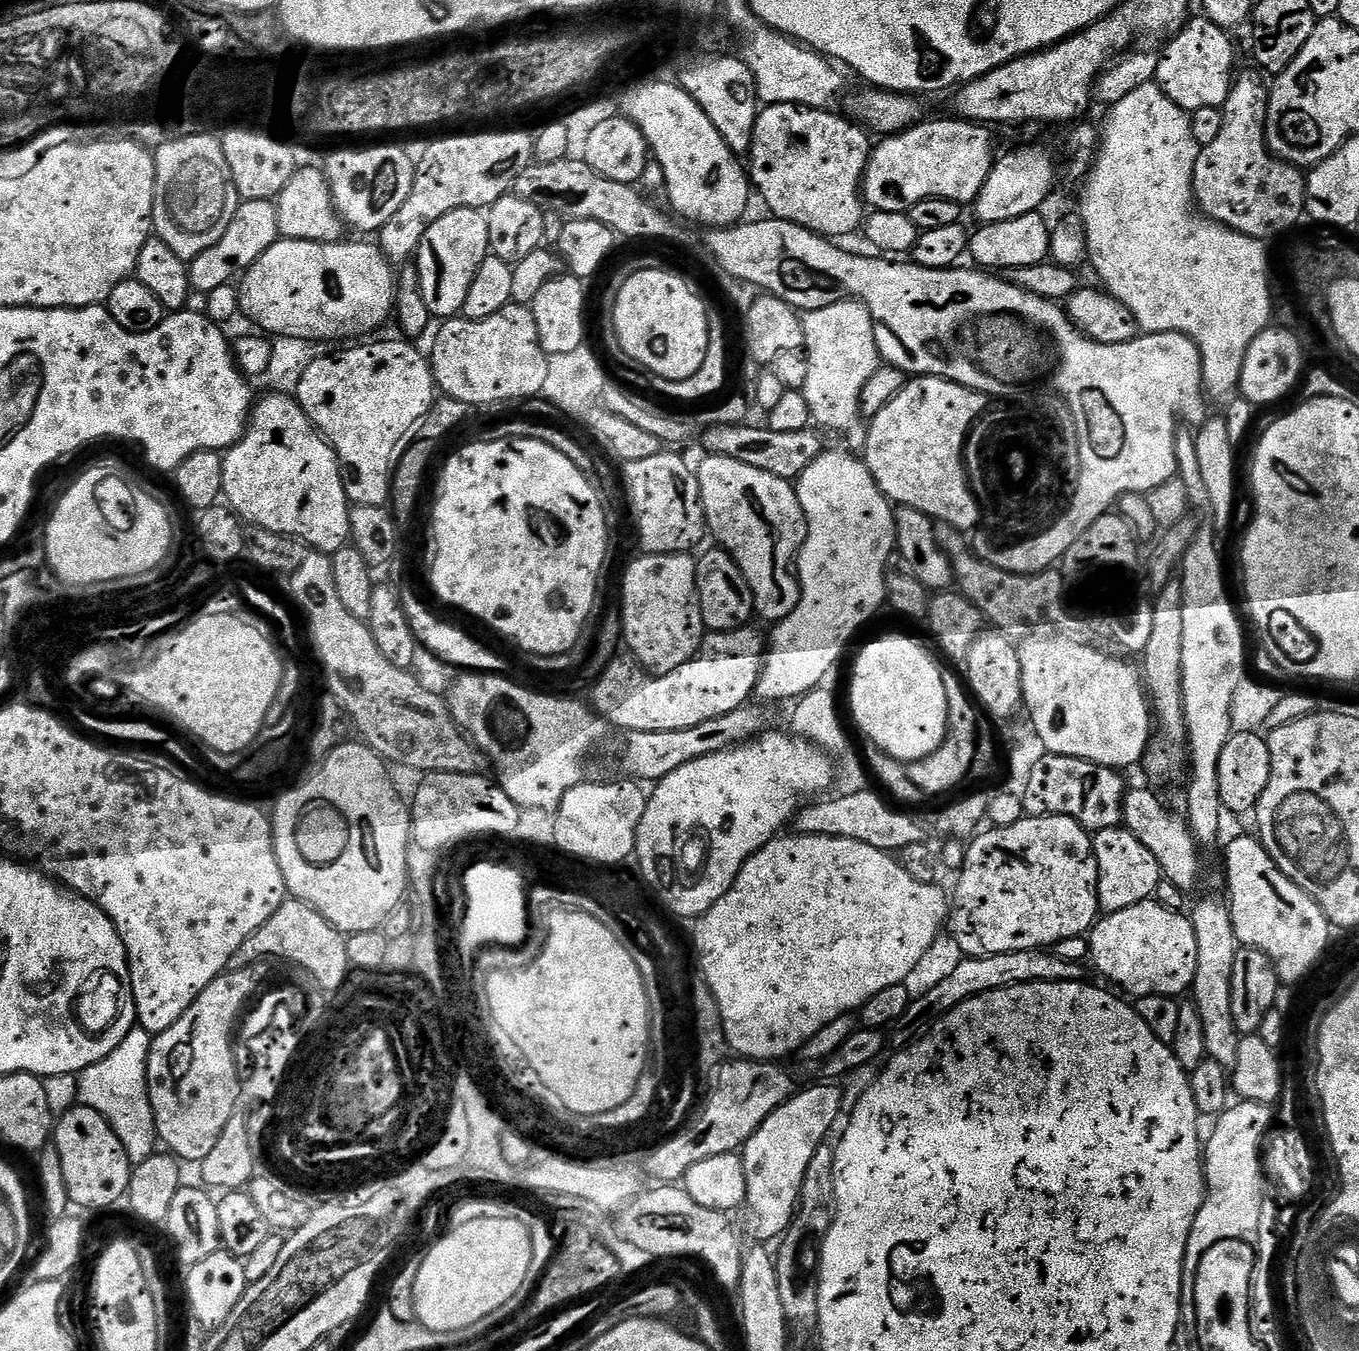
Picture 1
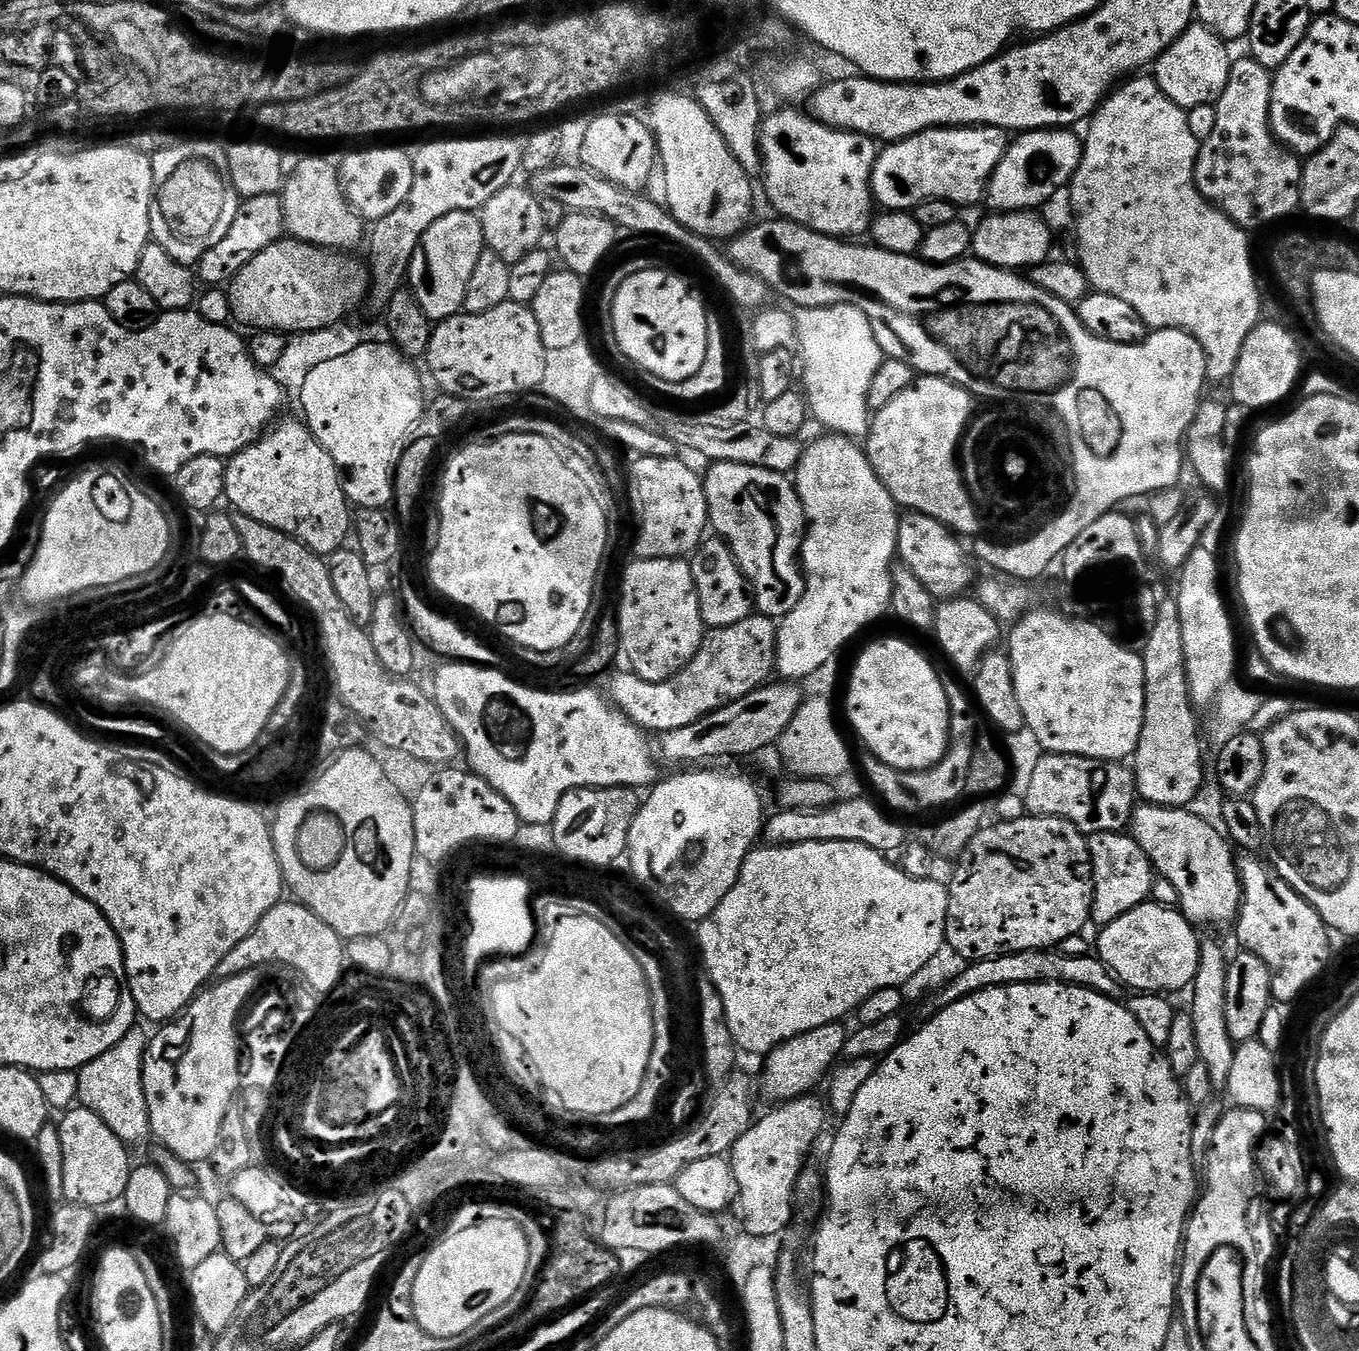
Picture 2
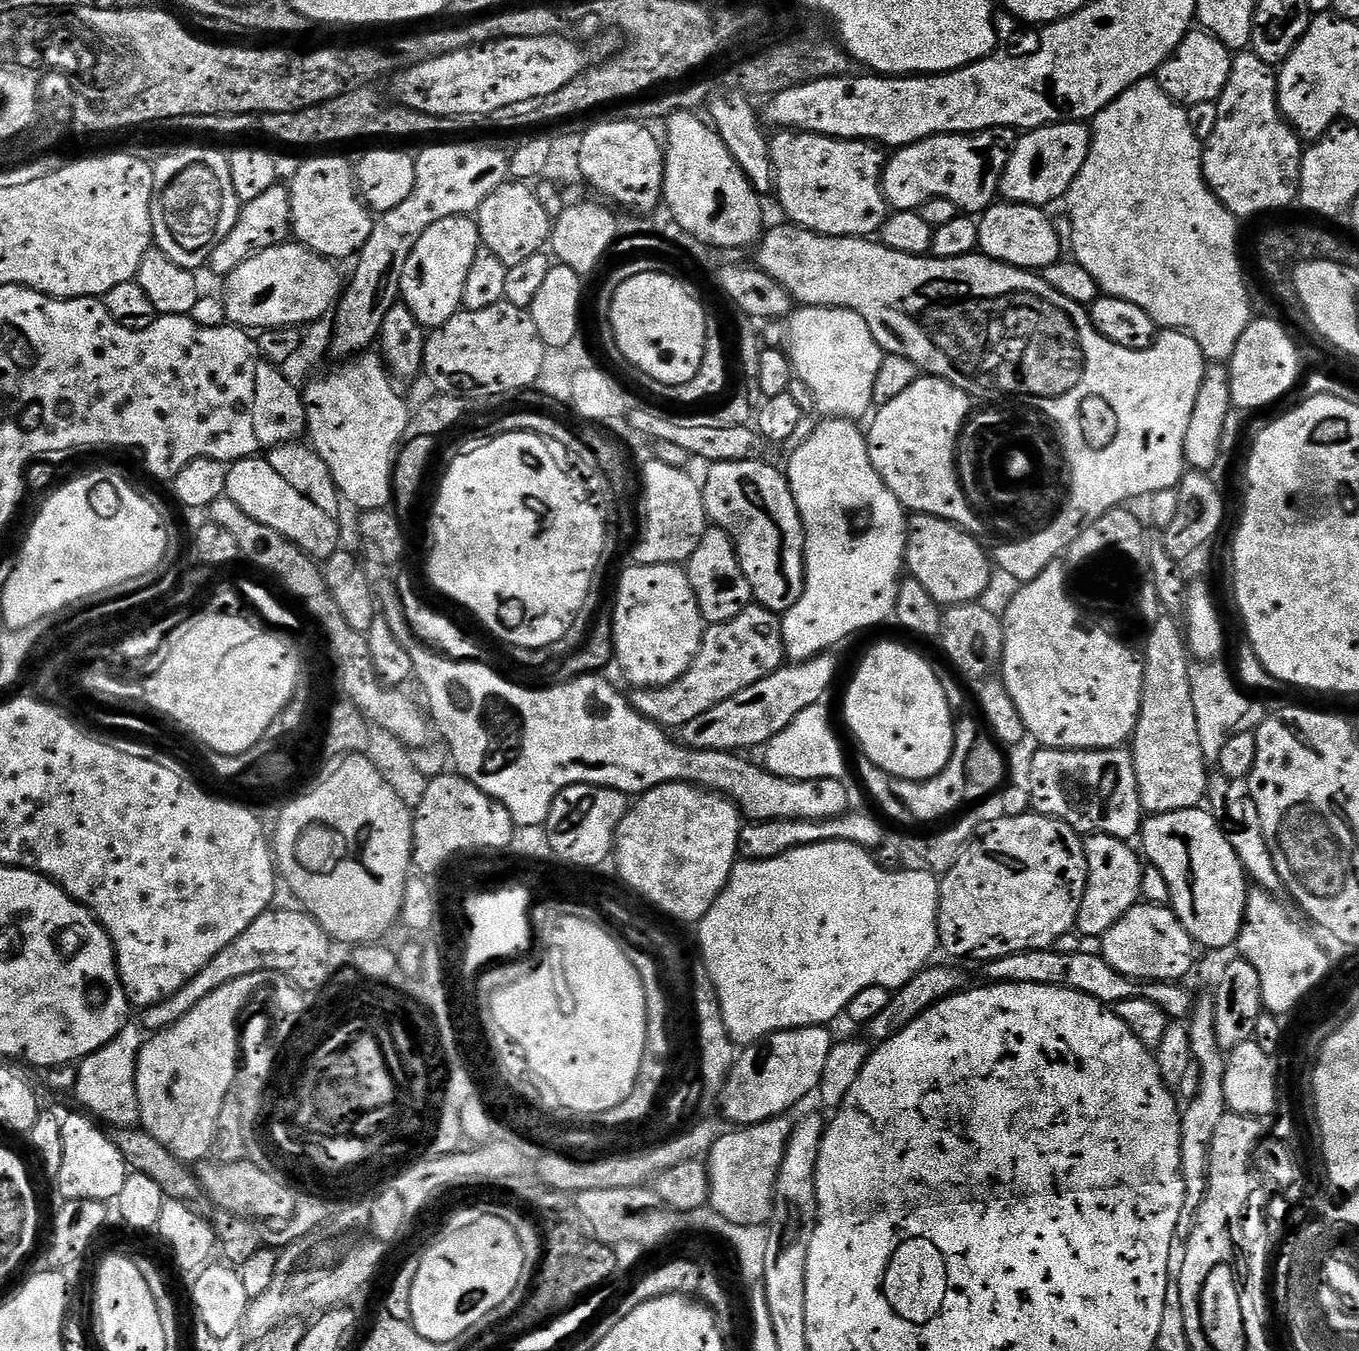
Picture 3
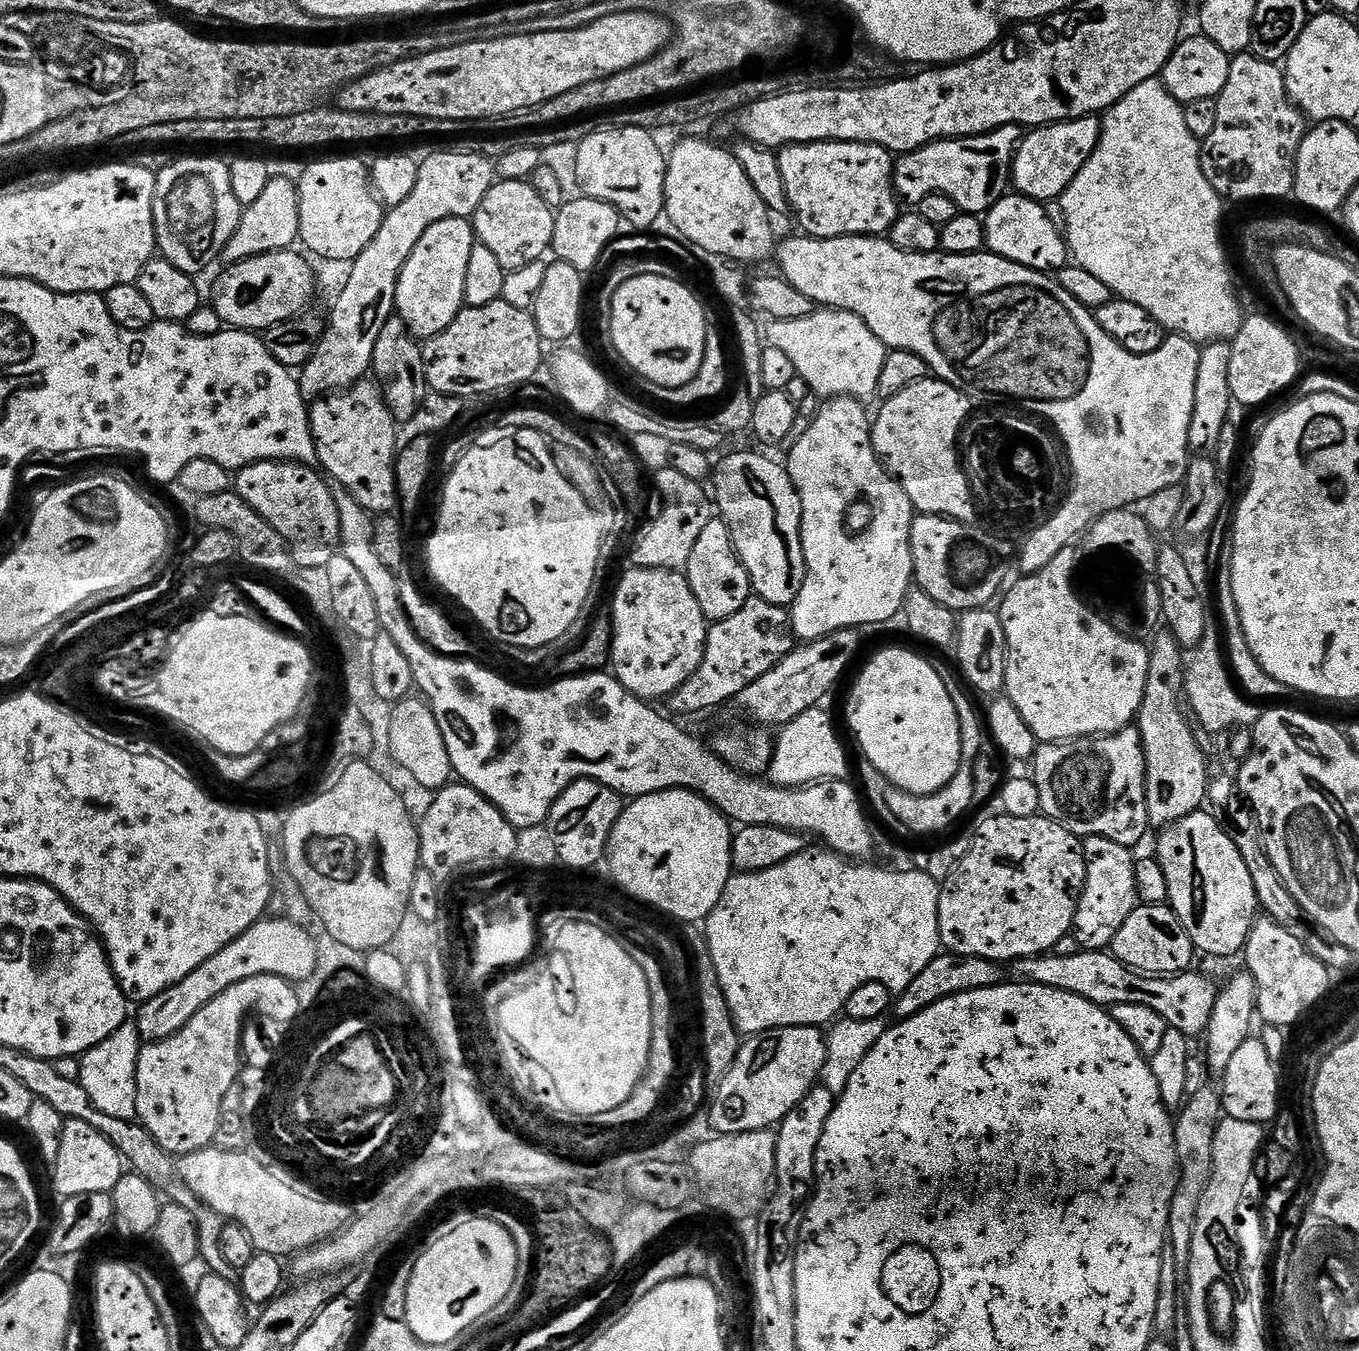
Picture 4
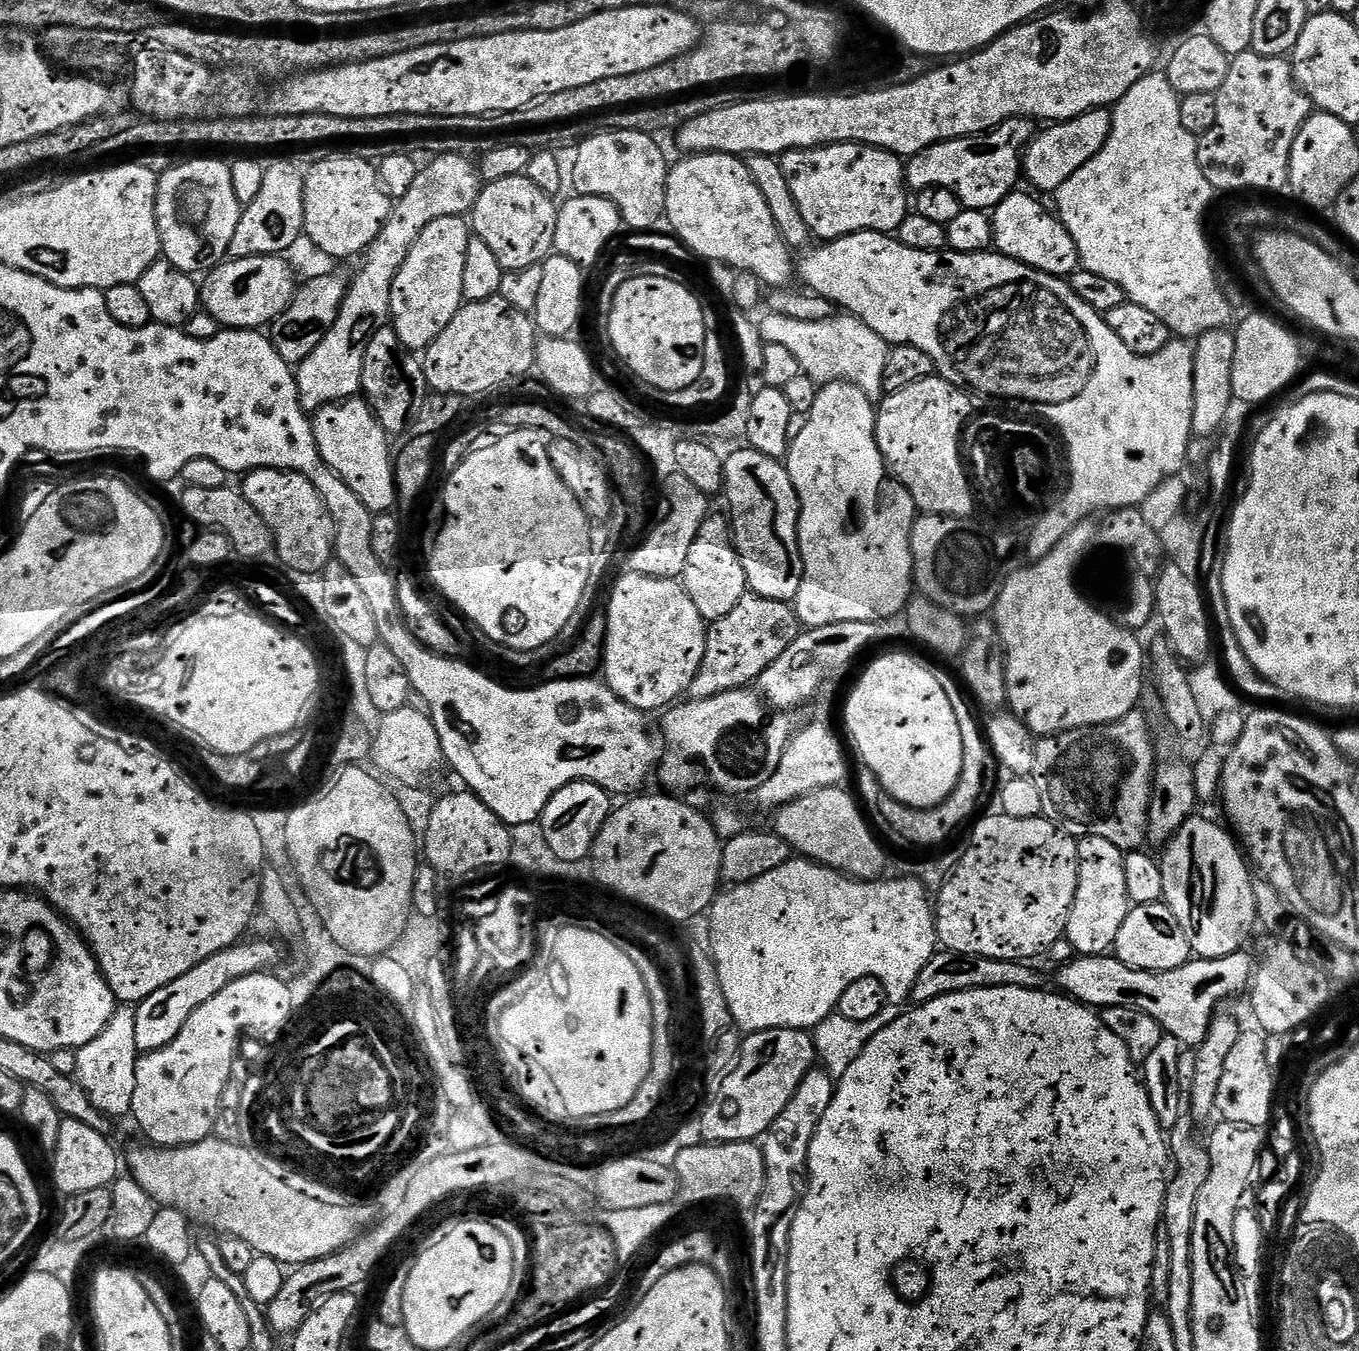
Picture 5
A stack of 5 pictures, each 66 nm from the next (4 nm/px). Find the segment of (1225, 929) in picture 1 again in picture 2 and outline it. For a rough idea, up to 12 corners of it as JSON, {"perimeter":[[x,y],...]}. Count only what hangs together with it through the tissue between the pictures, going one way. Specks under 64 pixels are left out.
{"perimeter":[[1200,946],[1190,985],[1200,1063],[1227,1089],[1238,1044],[1226,1030],[1229,957]]}

